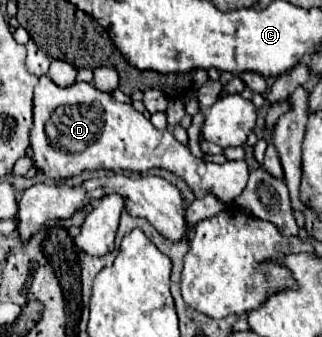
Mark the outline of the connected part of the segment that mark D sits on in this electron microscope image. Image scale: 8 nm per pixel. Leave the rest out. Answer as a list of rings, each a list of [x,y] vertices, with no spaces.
[[[40,77],[40,83],[34,91],[34,127],[30,131],[30,147],[32,147],[32,163],[38,171],[42,171],[48,179],[62,181],[74,175],[80,175],[82,171],[136,171],[142,173],[142,169],[162,167],[178,177],[182,177],[194,191],[196,197],[204,197],[206,193],[214,193],[224,203],[232,203],[246,187],[248,183],[248,165],[246,161],[226,161],[222,165],[218,163],[206,163],[198,157],[194,157],[188,147],[184,147],[180,141],[174,139],[170,131],[158,131],[142,113],[138,113],[132,105],[116,101],[110,93],[96,91],[90,83],[74,83],[70,87],[58,87],[48,77]]]

